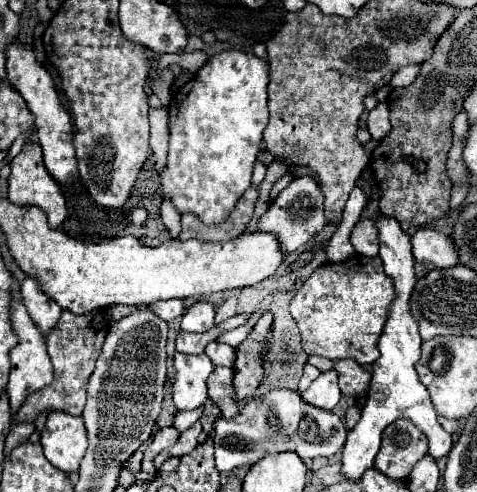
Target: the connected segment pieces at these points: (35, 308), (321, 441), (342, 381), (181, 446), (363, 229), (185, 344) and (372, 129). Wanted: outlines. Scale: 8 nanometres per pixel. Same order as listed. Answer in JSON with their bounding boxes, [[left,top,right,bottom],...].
[[21,275,61,335],[215,389,347,473],[335,361,371,399],[154,421,201,469],[353,219,379,257],[177,315,249,355],[367,103,391,141]]

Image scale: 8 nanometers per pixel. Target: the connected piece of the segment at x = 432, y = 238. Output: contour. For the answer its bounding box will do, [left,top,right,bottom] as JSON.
[411,227,457,271]

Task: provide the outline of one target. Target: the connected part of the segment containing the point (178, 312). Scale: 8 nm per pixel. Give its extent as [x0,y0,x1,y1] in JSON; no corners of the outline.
[149,299,187,321]

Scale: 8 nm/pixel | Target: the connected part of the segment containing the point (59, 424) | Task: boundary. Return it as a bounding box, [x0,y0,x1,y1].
[41,411,87,473]

